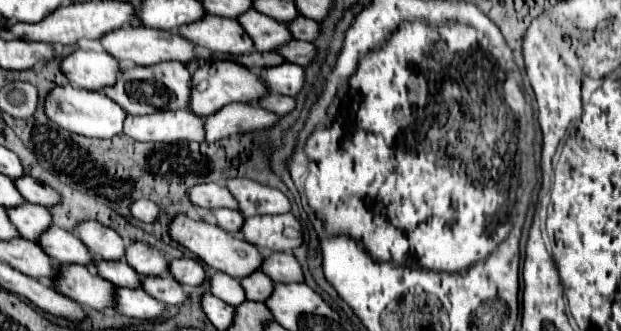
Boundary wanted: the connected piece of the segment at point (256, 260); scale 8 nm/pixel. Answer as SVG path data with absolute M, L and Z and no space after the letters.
M176 216L176 220L170 224L170 236L184 244L190 252L194 252L204 264L212 266L214 270L220 270L228 276L234 276L234 278L246 278L250 276L252 272L260 270L262 268L262 260L264 260L264 254L250 242L246 242L244 238L240 236L234 236L234 234L228 234L224 232L222 228L218 226L212 226L212 224L206 224L206 222L196 222L188 216Z

